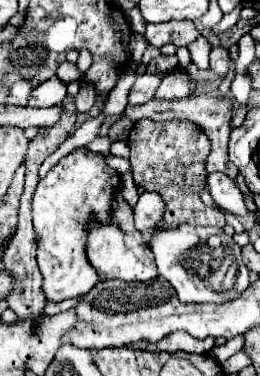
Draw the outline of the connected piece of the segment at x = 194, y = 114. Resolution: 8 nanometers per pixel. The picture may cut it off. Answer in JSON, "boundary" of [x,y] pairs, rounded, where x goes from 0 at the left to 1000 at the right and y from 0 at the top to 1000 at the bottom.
{"boundary":[[[742,253],[742,258],[712,258],[712,263],[681,263],[681,269],[565,269],[550,279],[496,279],[496,316],[512,327],[542,322],[542,316],[588,316],[588,322],[642,322],[642,316],[719,316],[742,322],[750,332],[765,332],[796,364],[812,370],[819,402],[796,423],[796,460],[819,455],[858,455],[873,460],[888,476],[912,471],[912,444],[881,428],[873,412],[873,380],[881,380],[881,359],[888,359],[888,301],[896,301],[896,263],[888,258],[819,258],[819,253]]]}

